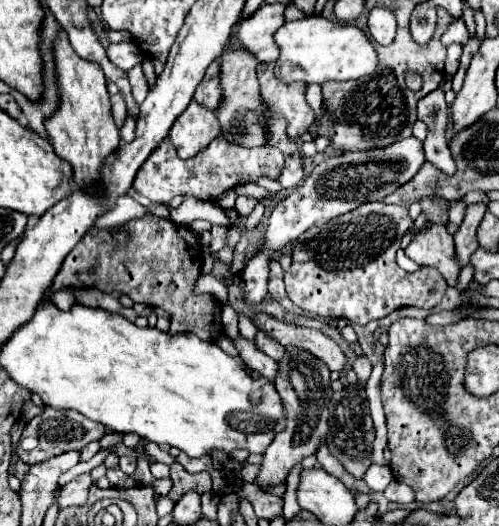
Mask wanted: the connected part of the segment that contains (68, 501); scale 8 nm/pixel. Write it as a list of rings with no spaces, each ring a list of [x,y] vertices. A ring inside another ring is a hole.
[[[89,472],[87,474],[79,474],[75,480],[71,480],[61,490],[61,496],[57,498],[59,504],[61,504],[61,508],[67,508],[67,506],[85,506],[91,486],[93,486],[91,474]]]

